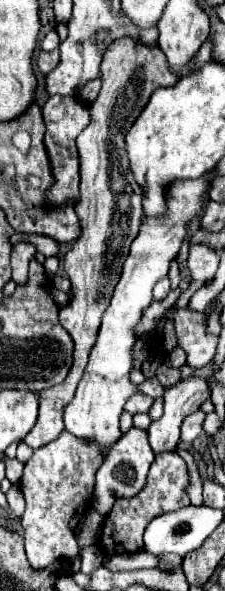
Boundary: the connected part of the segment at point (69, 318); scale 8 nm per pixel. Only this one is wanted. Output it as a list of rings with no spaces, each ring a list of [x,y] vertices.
[[[130,36],[116,40],[106,52],[100,64],[100,78],[100,94],[90,104],[90,124],[80,132],[76,140],[80,158],[80,200],[76,202],[74,210],[80,218],[82,230],[78,240],[74,240],[70,250],[64,254],[64,270],[72,282],[72,302],[60,308],[60,324],[74,340],[74,364],[64,384],[48,388],[38,396],[38,422],[24,438],[24,442],[34,450],[56,440],[64,430],[62,408],[72,400],[76,392],[76,384],[82,378],[92,344],[96,342],[102,314],[120,276],[122,262],[126,260],[128,248],[142,224],[144,190],[140,188],[140,184],[136,184],[128,164],[124,142],[128,128],[132,128],[156,88],[174,86],[180,80],[180,76],[168,68],[168,60],[162,50],[148,48]]]

